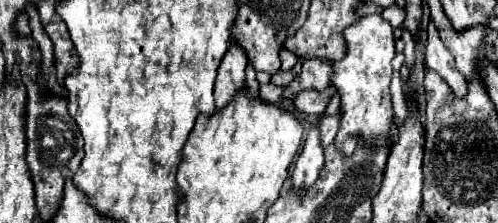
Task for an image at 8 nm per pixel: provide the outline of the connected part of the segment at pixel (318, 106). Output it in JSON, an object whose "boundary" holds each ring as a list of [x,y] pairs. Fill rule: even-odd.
{"boundary":[[[328,86],[326,90],[320,90],[320,92],[304,90],[294,98],[294,108],[304,114],[322,114],[334,92],[336,92],[334,86]]]}

